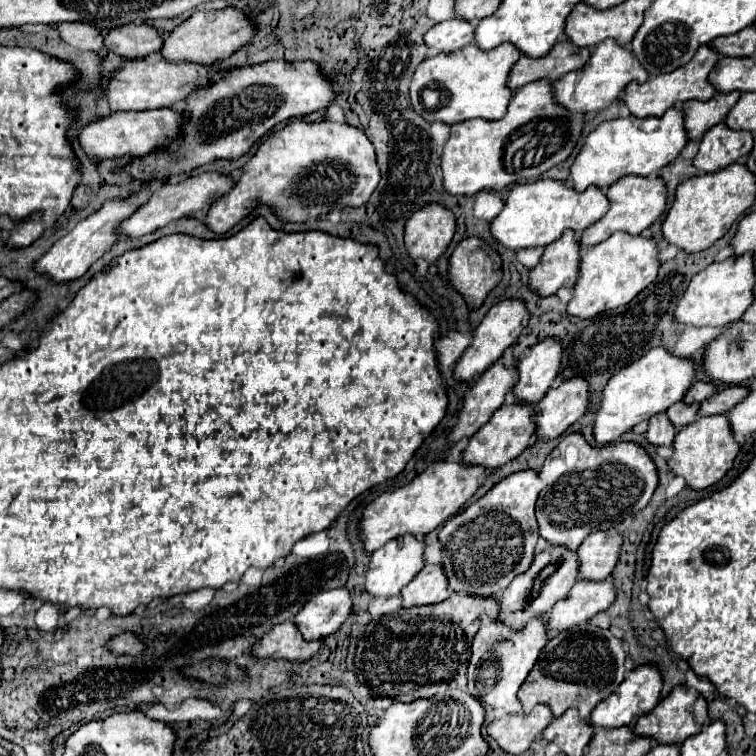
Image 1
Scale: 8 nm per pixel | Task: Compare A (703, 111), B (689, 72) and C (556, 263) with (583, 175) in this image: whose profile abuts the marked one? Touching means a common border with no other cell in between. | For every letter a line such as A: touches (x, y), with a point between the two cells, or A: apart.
A: touches (683, 124)
B: touches (655, 116)
C: apart

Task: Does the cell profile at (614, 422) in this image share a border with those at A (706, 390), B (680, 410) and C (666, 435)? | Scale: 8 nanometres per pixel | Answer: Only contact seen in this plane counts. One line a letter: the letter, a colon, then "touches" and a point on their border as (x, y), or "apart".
A: touches (686, 391)
B: touches (671, 405)
C: touches (656, 413)

